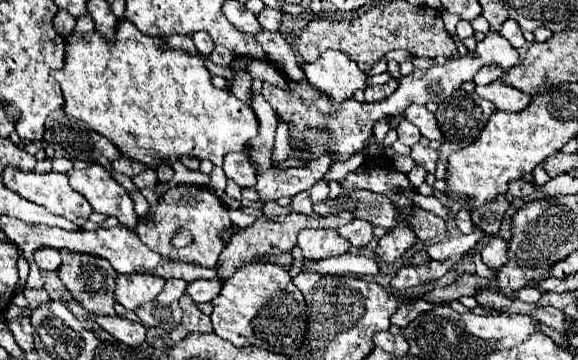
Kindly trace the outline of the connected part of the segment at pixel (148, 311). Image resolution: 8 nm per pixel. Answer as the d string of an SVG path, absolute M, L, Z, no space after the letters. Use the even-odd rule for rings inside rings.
M174 277L166 279L166 285L160 291L160 295L154 301L136 309L138 319L148 327L158 327L170 333L182 319L182 309L178 305L178 299L186 291L186 285L188 285L186 281Z

